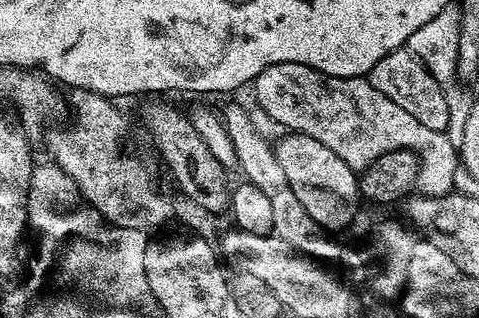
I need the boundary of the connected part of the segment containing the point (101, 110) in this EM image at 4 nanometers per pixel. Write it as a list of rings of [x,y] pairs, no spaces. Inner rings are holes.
[[[72,89],[69,104],[73,112],[71,126],[49,134],[49,152],[54,165],[63,168],[76,182],[82,199],[96,208],[109,225],[153,231],[171,219],[175,200],[162,194],[153,174],[141,159],[119,157],[125,120],[112,99],[85,89]]]

